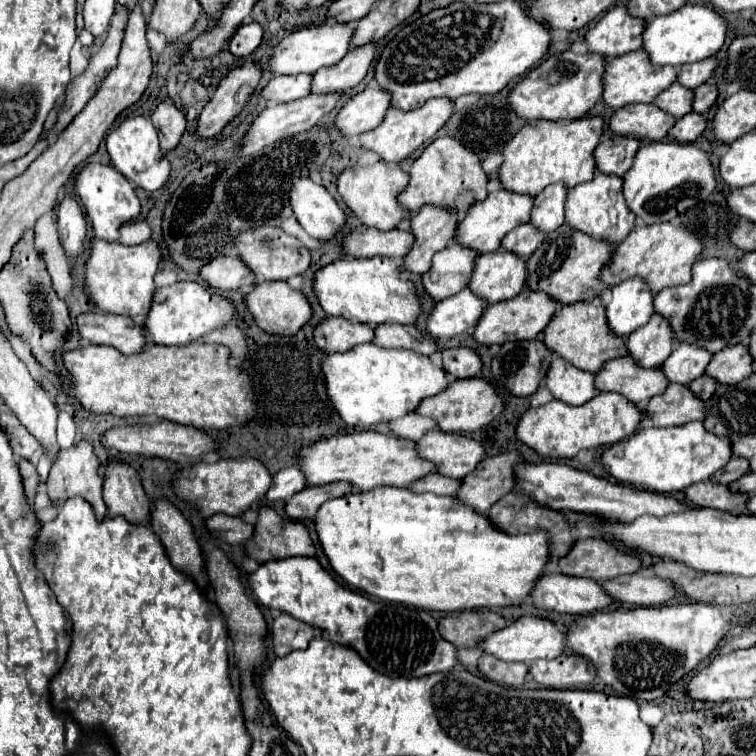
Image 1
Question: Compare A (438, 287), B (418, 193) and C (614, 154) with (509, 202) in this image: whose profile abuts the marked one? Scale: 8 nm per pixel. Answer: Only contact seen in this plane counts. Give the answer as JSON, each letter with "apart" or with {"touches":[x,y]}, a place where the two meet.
{"A":{"touches":[467,247]},"B":{"touches":[479,200]},"C":"apart"}

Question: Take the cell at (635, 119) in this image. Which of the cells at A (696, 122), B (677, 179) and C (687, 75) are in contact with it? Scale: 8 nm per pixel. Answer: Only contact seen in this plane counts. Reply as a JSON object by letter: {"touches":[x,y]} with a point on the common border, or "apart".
{"A":{"touches":[671,129]},"B":{"touches":[654,140]},"C":"apart"}

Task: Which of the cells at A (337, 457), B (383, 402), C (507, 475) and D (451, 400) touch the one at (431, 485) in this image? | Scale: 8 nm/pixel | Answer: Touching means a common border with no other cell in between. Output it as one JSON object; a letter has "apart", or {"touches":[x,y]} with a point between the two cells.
{"A":{"touches":[422,478]},"B":"apart","C":{"touches":[459,487]},"D":"apart"}

